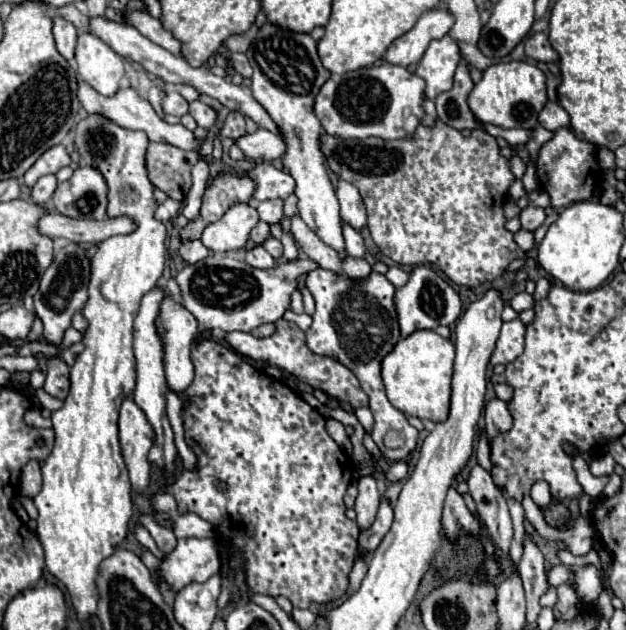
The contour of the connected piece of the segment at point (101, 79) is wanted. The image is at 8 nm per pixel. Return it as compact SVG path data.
M92 33L78 37L76 45L78 75L100 95L112 97L120 89L120 79L124 75L122 57L114 53L102 39Z

